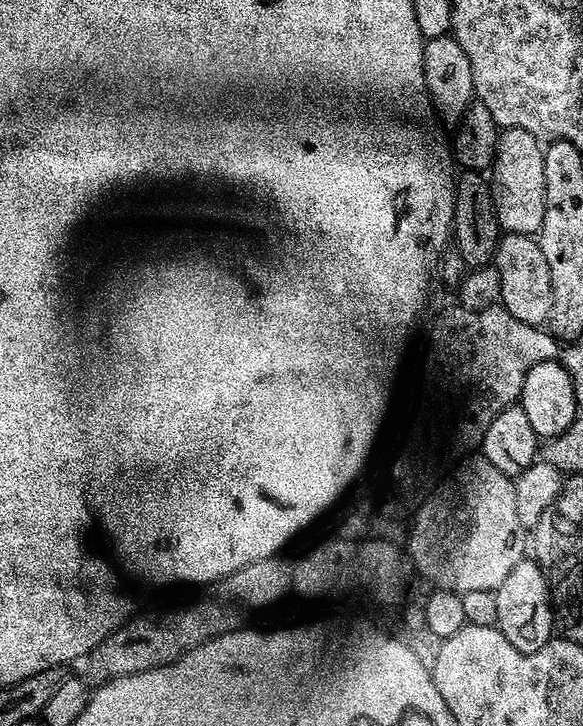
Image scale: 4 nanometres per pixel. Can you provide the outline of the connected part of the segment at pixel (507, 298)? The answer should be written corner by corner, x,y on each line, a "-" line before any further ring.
509,232
501,235
496,246
494,267
500,275
499,303
518,322
544,326
552,315
552,278
546,254
540,249
539,239

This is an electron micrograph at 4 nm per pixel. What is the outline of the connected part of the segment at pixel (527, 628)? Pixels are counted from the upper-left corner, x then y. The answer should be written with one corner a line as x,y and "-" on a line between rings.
522,562
510,572
510,578
496,589
498,598
499,630
510,638
510,643
518,646
523,652
537,652
553,639
554,605
552,603
552,589
548,587
548,578
539,563

